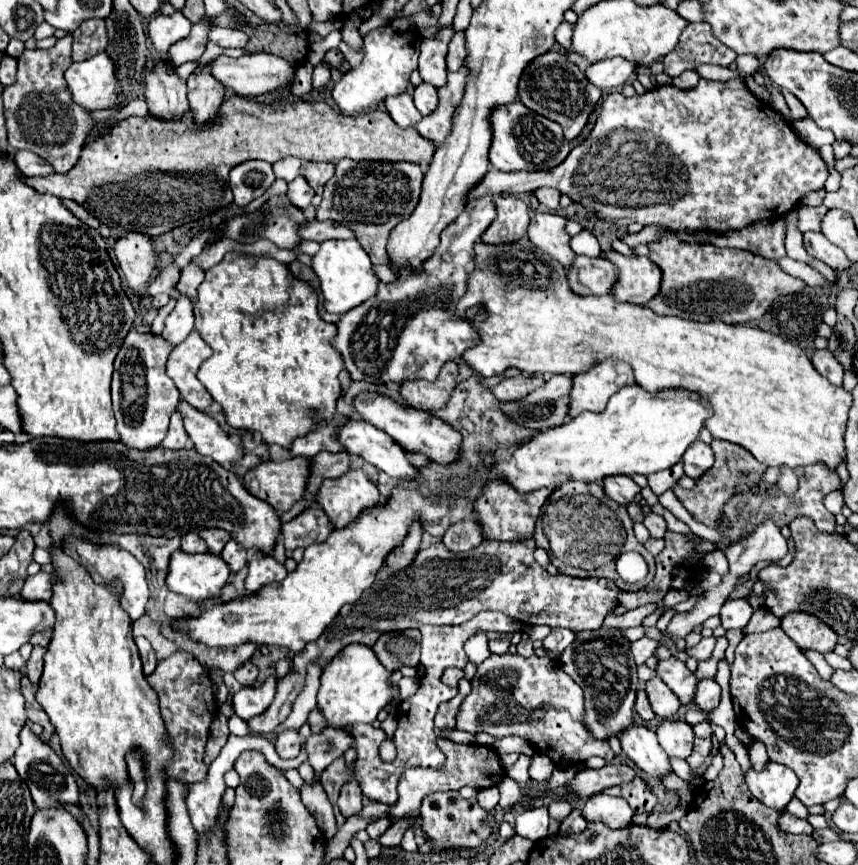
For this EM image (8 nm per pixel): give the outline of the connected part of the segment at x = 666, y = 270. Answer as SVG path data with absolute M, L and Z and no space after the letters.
M664 234L658 242L650 244L648 258L660 266L664 274L664 286L660 294L648 302L648 308L652 308L656 314L664 316L680 316L696 322L712 322L720 320L726 324L744 324L750 320L758 320L766 314L770 304L784 294L800 292L806 284L790 274L786 274L778 262L772 262L768 258L762 258L758 254L752 254L750 250L734 250L734 248L716 248L712 244L698 244L688 246L676 240L672 234Z

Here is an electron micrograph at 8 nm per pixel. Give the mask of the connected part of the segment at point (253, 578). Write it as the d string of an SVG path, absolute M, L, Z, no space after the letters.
M256 552L254 558L248 562L248 578L246 578L246 588L248 592L260 590L264 584L272 582L282 582L286 578L286 568L274 560L272 554Z

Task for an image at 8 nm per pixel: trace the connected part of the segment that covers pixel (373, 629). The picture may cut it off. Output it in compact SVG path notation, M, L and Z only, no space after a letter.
M532 538L524 542L482 542L464 554L450 552L442 542L420 550L412 566L378 578L376 586L366 590L358 602L340 610L334 622L348 622L348 626L330 624L316 642L310 642L294 656L294 668L284 678L280 678L274 702L264 710L264 714L248 720L250 732L272 732L288 718L294 700L306 684L308 664L324 668L344 646L372 646L384 632L420 628L424 624L462 624L480 610L498 610L530 626L546 624L552 628L570 628L574 632L600 628L606 614L618 604L618 588L614 580L572 578L564 574L552 576L534 560L534 550L536 544Z

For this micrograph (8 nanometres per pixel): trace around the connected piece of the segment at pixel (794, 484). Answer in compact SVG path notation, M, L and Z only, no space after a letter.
M782 468L782 474L780 474L780 478L778 478L778 486L780 486L782 492L788 494L788 496L796 494L796 490L798 490L798 480L796 480L796 476L792 474L790 468Z

